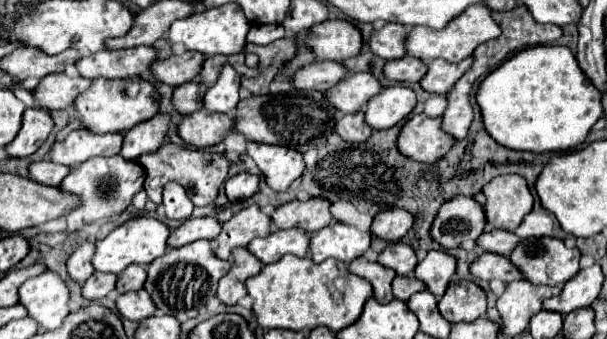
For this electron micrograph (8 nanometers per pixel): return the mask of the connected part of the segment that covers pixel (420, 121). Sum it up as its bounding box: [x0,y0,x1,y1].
[398,114,454,162]

